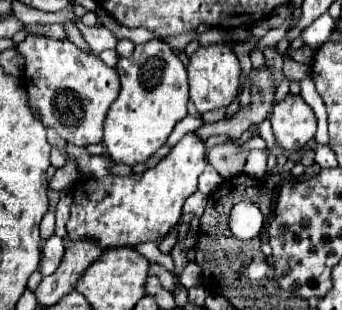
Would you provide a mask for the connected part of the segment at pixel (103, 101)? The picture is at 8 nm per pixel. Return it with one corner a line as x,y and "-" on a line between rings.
27,36
17,50
25,58
25,82
31,110
37,110
43,124
53,128
65,142
89,146
103,140
103,120
119,94
115,68
105,66
99,56
79,50
71,40
59,42
45,36

